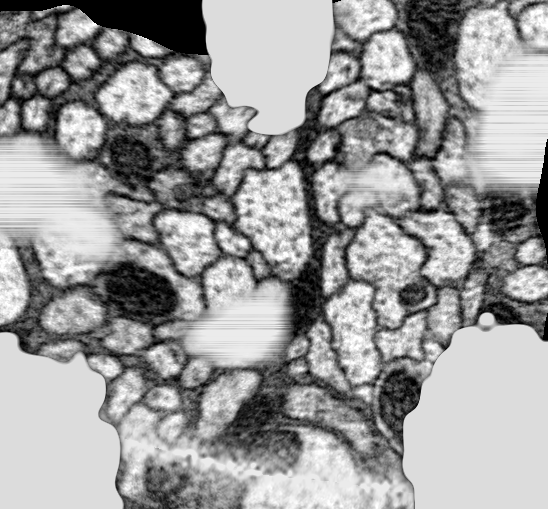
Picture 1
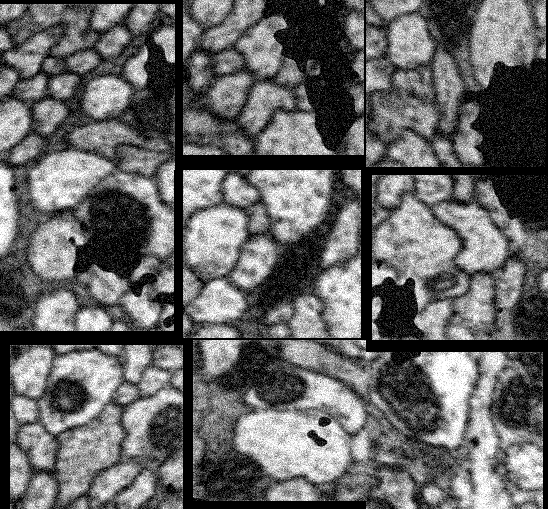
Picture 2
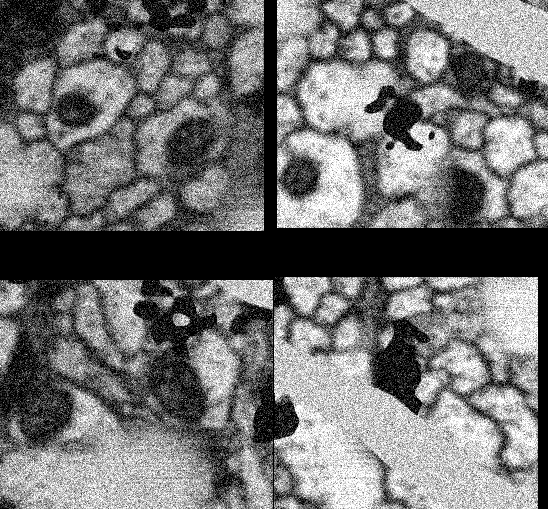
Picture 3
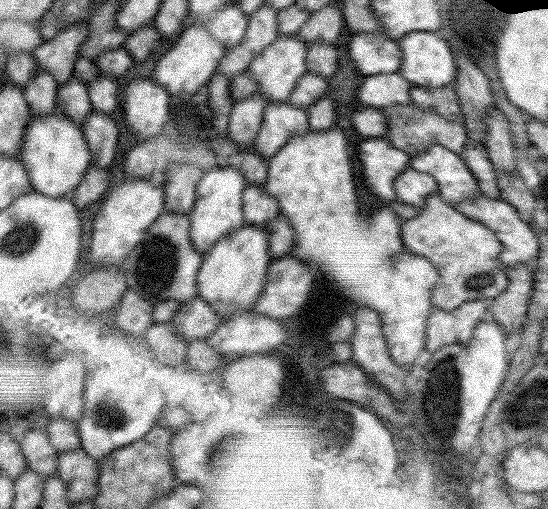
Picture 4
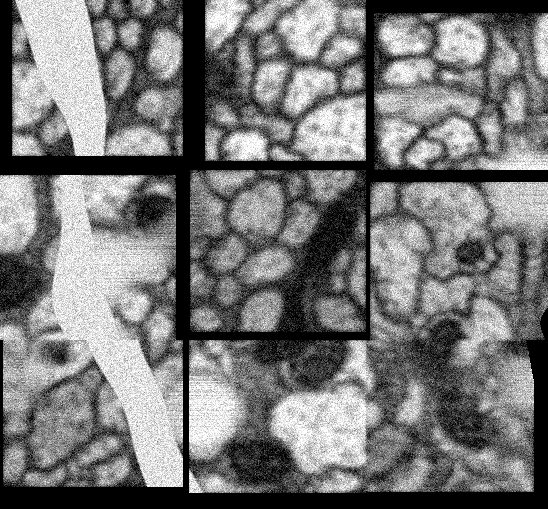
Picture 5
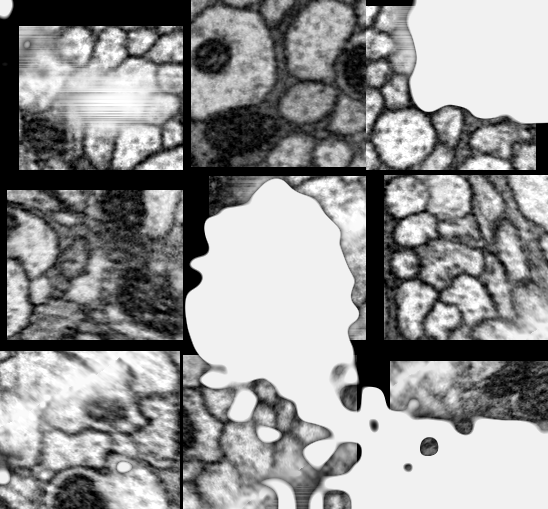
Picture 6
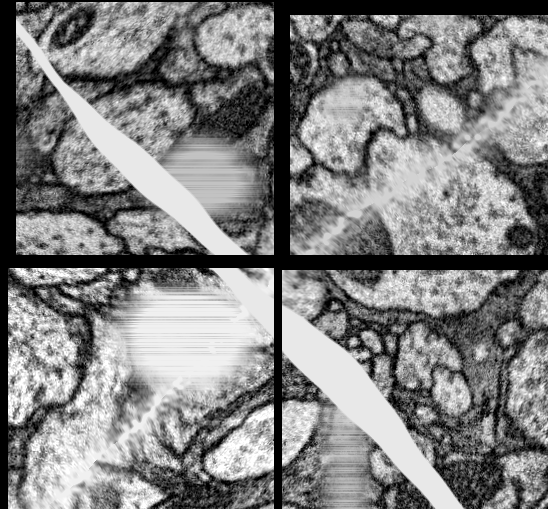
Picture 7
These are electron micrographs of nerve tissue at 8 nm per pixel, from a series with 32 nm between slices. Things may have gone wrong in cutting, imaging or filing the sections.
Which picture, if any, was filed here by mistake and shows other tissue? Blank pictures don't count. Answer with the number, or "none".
7

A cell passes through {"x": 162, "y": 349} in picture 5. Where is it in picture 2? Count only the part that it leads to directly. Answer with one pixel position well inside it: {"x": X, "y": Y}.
{"x": 126, "y": 395}

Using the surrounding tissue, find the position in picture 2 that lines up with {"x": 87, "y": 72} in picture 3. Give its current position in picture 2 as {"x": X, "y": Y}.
{"x": 79, "y": 363}

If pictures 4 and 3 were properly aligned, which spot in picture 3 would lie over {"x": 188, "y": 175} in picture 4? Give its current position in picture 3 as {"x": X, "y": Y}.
{"x": 472, "y": 121}

